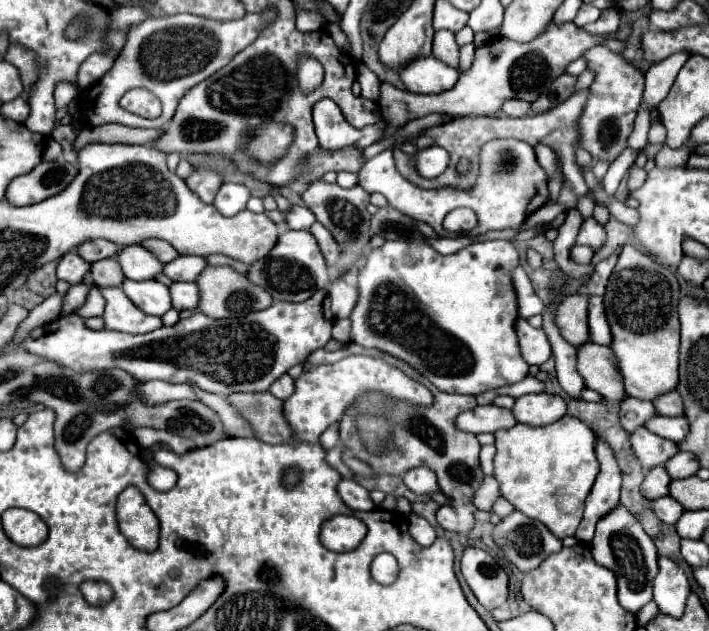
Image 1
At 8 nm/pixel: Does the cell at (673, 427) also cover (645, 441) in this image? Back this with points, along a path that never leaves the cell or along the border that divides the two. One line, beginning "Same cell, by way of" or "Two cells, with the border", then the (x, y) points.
Two cells, with the border (646, 427), (657, 436), (671, 440), (671, 442), (675, 442), (678, 445)

